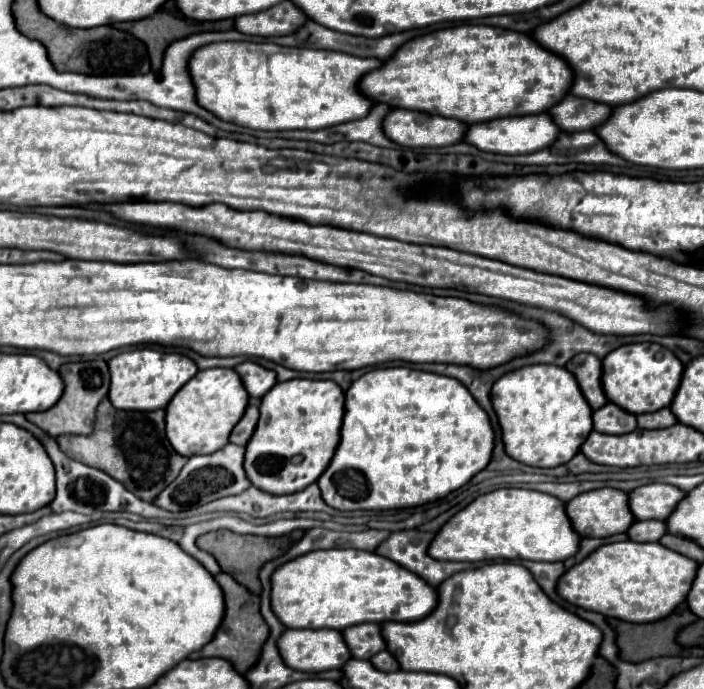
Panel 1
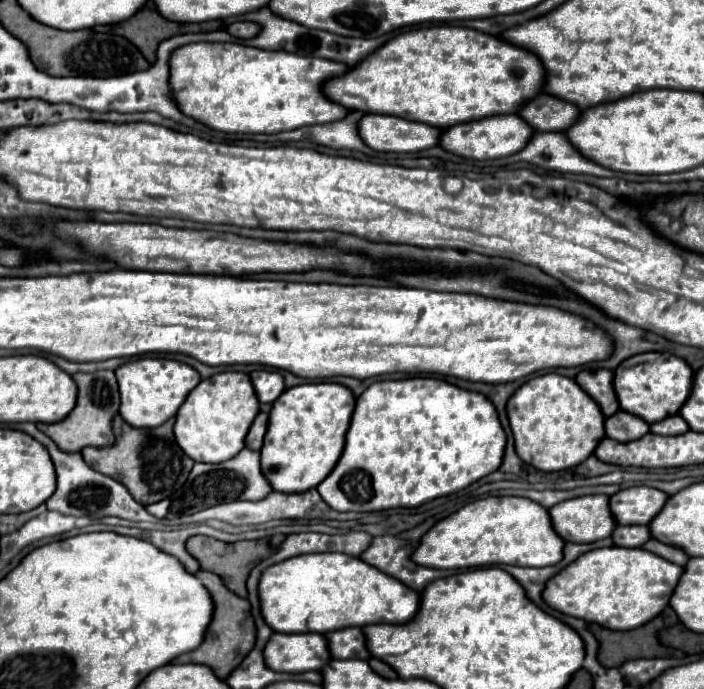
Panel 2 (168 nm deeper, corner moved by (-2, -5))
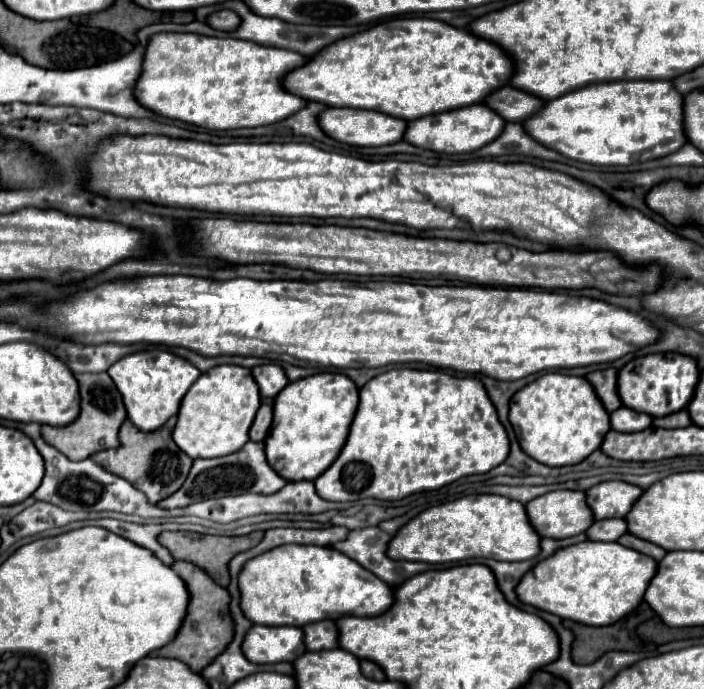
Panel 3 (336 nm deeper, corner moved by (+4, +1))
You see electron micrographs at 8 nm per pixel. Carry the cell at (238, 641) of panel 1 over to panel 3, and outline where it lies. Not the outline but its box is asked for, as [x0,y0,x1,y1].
[152,562,234,672]

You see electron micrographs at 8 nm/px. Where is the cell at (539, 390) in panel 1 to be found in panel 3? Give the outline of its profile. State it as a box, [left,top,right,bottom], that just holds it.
[510,372,610,466]

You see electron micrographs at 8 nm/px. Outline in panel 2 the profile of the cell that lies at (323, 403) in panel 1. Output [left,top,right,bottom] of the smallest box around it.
[260,382,354,494]

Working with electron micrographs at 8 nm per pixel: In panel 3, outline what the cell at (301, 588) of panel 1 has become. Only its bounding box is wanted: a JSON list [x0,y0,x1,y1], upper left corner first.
[238,544,394,628]

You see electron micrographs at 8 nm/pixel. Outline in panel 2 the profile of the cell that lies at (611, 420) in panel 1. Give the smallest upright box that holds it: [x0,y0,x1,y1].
[604,410,650,442]

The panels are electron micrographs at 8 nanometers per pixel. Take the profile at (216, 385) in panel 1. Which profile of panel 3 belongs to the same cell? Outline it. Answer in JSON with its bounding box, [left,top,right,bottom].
[174,366,260,458]

